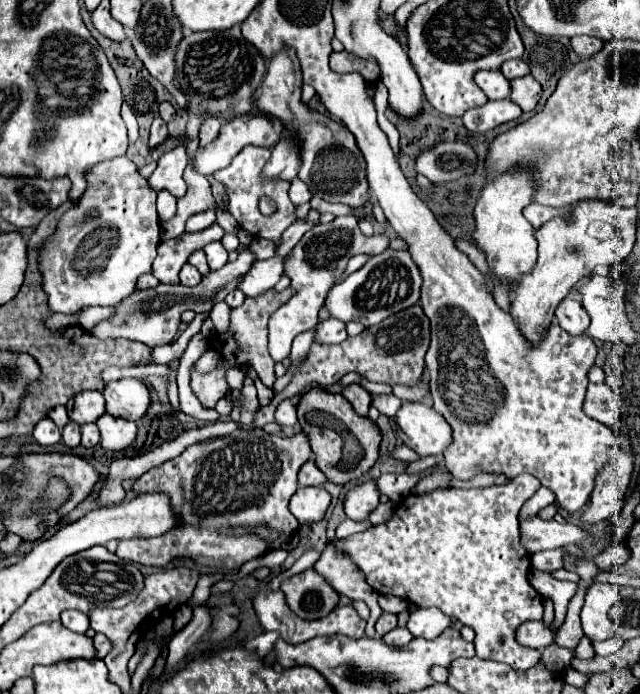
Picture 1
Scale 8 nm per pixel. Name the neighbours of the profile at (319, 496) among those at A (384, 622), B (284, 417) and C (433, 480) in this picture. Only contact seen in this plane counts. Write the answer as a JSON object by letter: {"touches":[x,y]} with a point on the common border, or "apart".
{"A":"apart","B":"apart","C":"apart"}

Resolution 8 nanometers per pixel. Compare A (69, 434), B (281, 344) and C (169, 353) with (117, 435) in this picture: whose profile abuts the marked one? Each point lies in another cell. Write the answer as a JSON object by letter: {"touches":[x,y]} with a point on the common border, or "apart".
{"A":"apart","B":"apart","C":"apart"}

